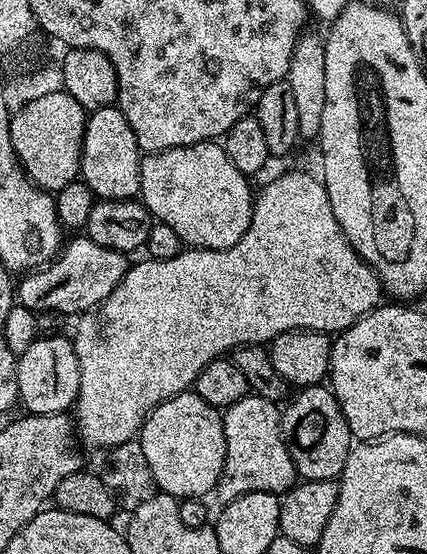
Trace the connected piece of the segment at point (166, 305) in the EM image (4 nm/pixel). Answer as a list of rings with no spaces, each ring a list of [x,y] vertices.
[[[284,172],[281,176],[274,177],[261,192],[259,189],[252,205],[250,226],[246,234],[242,234],[242,238],[234,246],[222,250],[188,248],[179,252],[174,258],[165,260],[144,258],[141,264],[133,263],[122,278],[122,282],[118,282],[116,289],[97,308],[83,313],[75,321],[77,322],[76,336],[71,337],[71,342],[78,354],[78,370],[80,371],[80,385],[74,405],[75,435],[81,445],[89,444],[92,448],[103,448],[103,450],[116,448],[119,444],[128,441],[135,441],[147,422],[149,414],[162,402],[189,391],[195,385],[198,374],[211,360],[227,357],[235,348],[241,348],[247,344],[267,345],[275,336],[283,332],[339,334],[377,307],[381,303],[380,296],[382,297],[382,285],[375,270],[356,253],[354,246],[350,246],[350,242],[342,234],[338,226],[338,218],[334,218],[334,210],[330,210],[330,198],[326,194],[323,183],[317,177],[315,180],[308,172]]]

